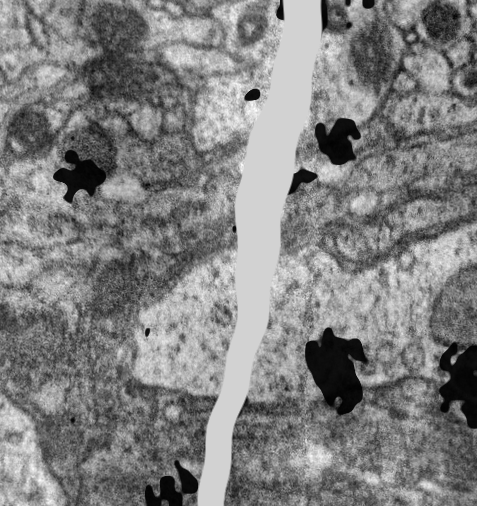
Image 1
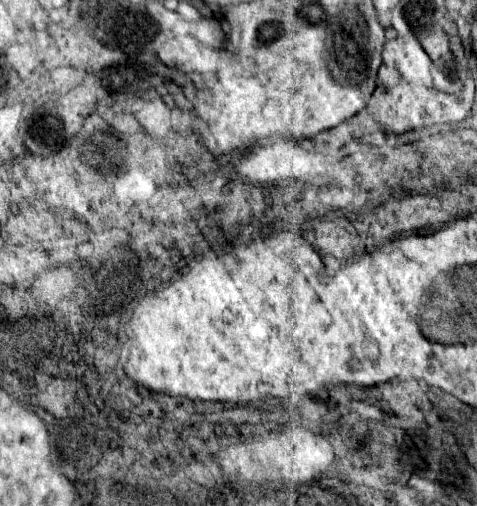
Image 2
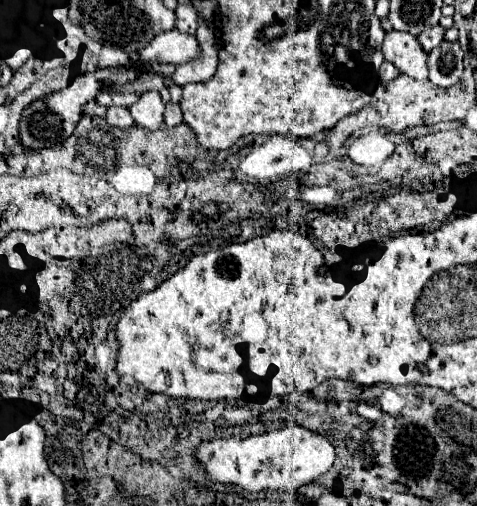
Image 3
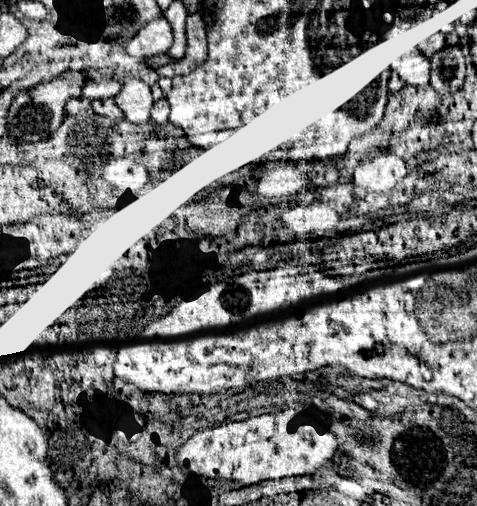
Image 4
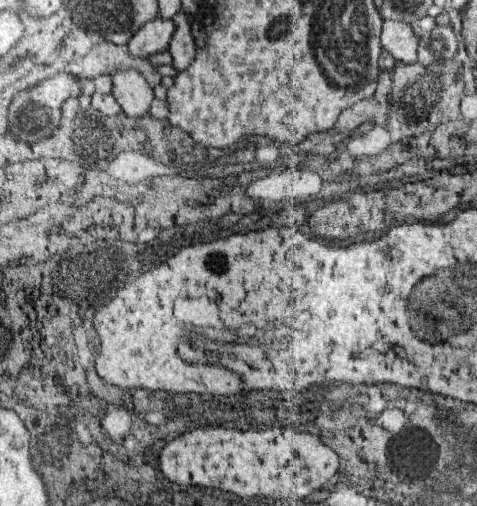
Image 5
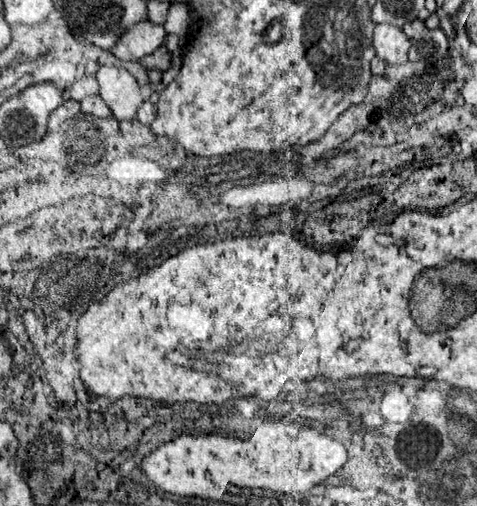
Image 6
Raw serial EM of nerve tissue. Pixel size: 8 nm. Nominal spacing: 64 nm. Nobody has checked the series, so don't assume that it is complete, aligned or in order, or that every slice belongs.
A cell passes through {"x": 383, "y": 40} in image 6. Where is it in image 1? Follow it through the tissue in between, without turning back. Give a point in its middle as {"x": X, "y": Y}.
{"x": 433, "y": 74}

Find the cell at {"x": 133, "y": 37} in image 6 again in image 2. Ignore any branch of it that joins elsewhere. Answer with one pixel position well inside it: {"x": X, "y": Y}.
{"x": 184, "y": 55}

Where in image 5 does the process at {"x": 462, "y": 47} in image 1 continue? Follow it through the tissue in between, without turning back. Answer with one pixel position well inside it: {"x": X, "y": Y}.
{"x": 423, "y": 27}

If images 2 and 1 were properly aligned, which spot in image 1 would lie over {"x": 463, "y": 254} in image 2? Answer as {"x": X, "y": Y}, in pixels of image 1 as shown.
{"x": 467, "y": 255}

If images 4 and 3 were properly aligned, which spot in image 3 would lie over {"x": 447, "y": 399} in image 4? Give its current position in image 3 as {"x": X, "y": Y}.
{"x": 440, "y": 395}

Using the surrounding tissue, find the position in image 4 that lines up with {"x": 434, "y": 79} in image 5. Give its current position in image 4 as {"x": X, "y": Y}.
{"x": 441, "y": 96}

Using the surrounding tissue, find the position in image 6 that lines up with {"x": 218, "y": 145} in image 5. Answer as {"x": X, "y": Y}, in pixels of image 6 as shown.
{"x": 213, "y": 154}

